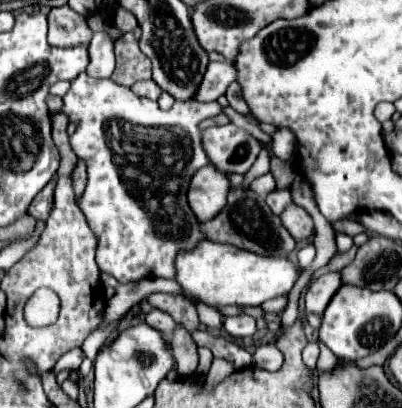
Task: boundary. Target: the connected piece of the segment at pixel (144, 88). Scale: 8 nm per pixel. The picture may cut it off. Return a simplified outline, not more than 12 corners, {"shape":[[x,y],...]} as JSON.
{"shape":[[154,80],[132,84],[136,96],[158,98],[160,86]]}

